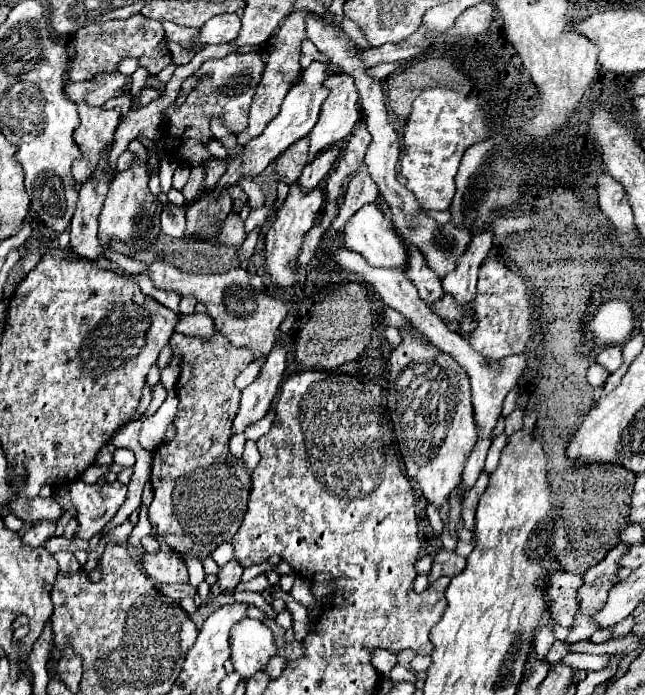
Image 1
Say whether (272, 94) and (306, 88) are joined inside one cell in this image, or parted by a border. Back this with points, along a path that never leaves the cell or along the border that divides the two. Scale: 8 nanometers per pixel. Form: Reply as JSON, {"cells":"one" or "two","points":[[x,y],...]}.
{"cells":"two","points":[[262,133],[264,128],[278,115],[281,103],[284,101],[288,90],[295,84],[295,81],[299,81],[301,78],[301,71]]}

